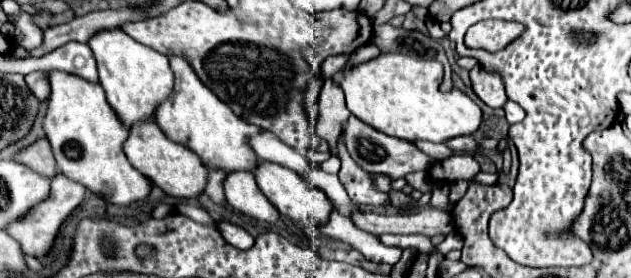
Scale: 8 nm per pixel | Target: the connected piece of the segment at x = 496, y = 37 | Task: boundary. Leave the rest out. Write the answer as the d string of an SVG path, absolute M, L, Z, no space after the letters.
M481 21L471 26L465 35L465 44L473 49L497 51L509 45L517 35L523 33L523 25L509 21Z

